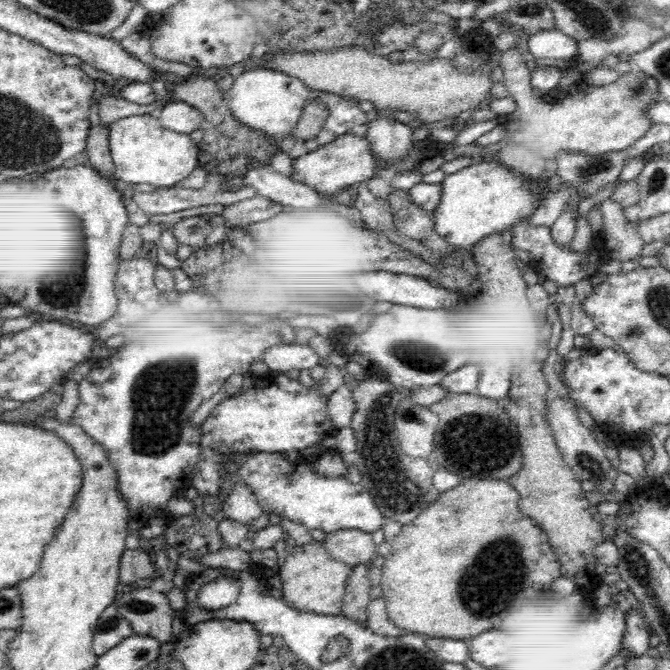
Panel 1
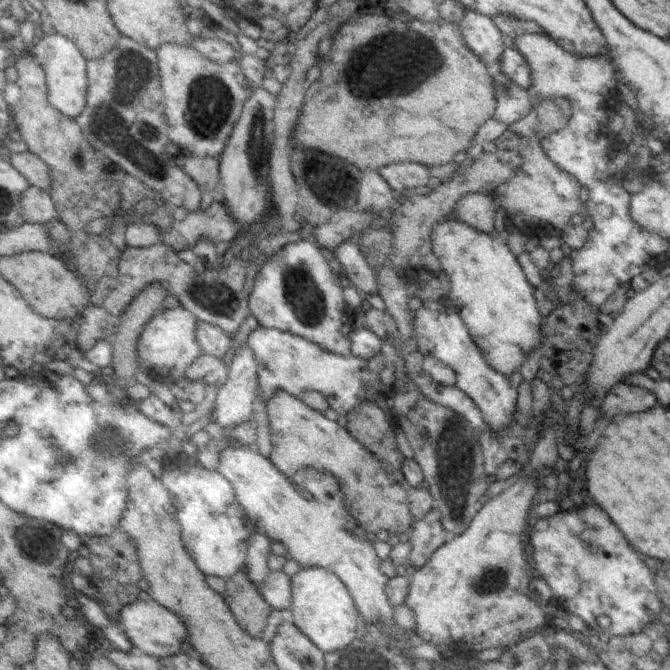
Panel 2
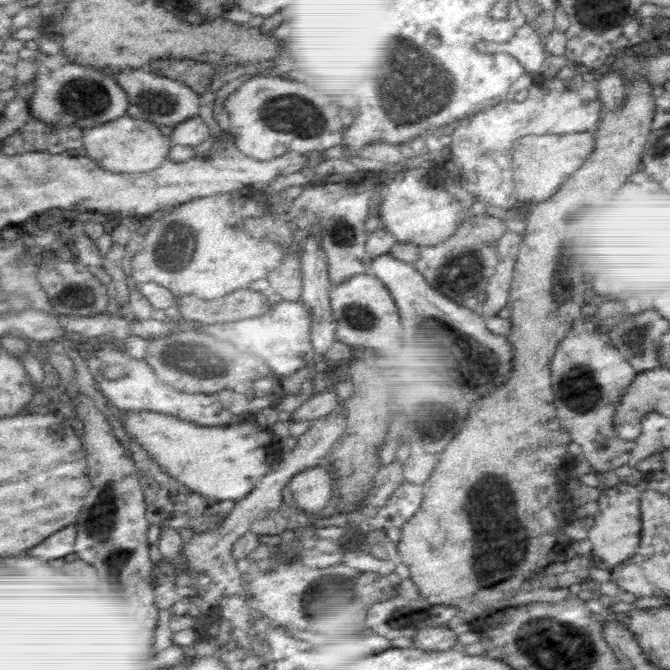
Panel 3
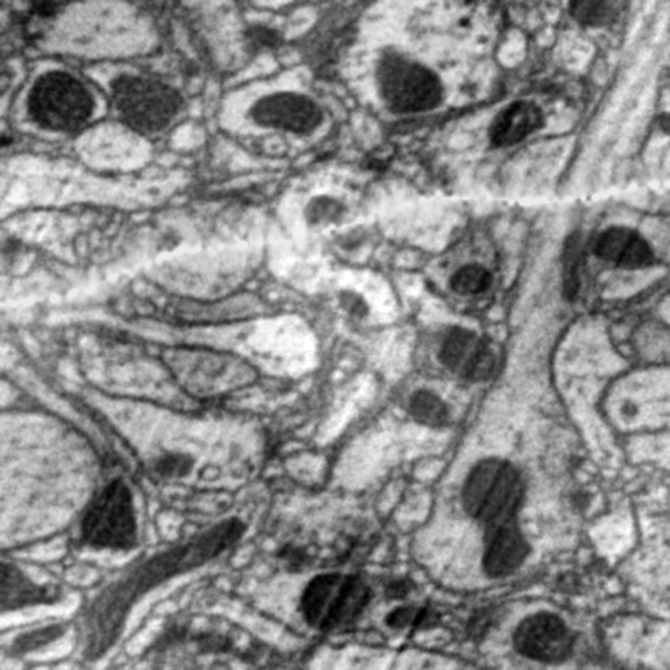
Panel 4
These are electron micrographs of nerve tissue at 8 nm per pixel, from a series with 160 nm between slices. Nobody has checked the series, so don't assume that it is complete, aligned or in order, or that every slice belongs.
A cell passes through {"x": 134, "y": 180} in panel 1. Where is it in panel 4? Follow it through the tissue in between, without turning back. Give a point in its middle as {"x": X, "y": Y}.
{"x": 112, "y": 147}

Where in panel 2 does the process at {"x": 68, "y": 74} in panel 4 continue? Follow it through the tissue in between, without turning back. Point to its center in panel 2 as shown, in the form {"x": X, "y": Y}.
{"x": 302, "y": 664}

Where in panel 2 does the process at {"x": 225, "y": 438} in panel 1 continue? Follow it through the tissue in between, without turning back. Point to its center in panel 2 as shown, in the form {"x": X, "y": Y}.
{"x": 439, "y": 331}

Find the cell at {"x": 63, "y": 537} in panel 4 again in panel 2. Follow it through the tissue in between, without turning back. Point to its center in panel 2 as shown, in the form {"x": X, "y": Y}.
{"x": 623, "y": 397}

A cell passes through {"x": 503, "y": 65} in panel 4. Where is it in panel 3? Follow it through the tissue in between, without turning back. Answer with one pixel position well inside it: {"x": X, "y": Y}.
{"x": 526, "y": 46}

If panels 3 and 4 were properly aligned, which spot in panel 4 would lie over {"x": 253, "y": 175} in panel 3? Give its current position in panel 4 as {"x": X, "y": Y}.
{"x": 245, "y": 176}

